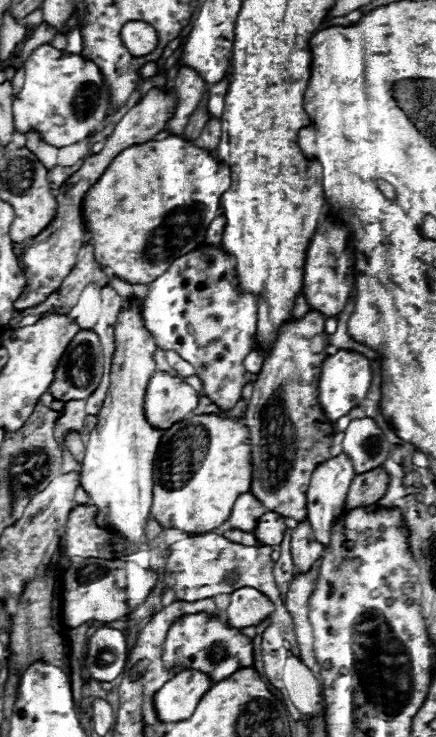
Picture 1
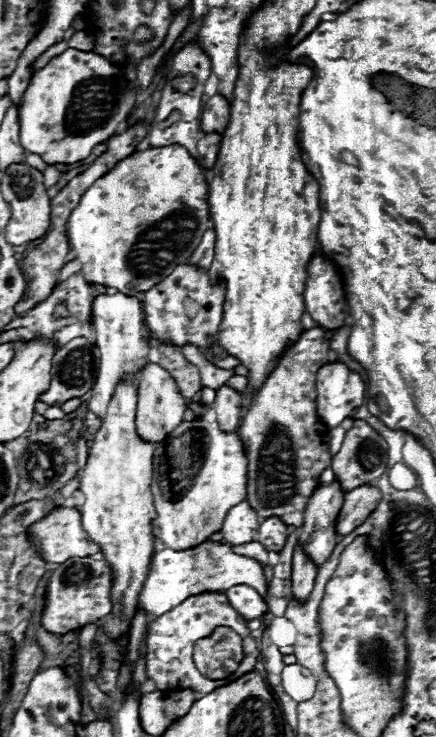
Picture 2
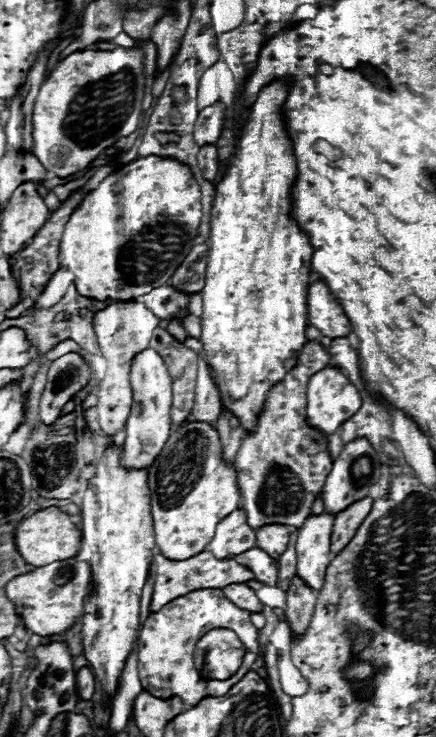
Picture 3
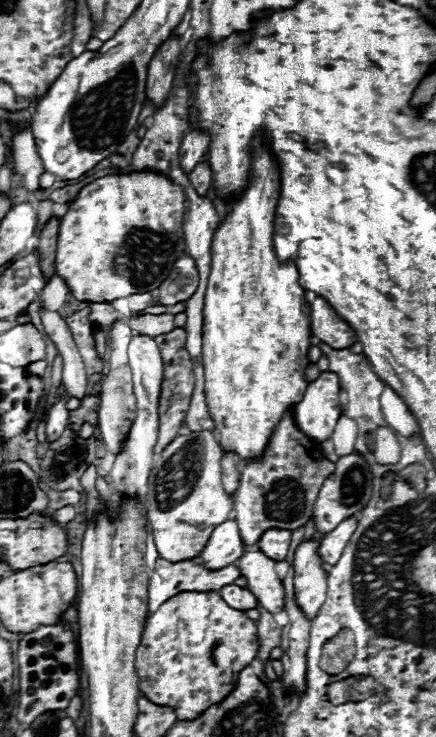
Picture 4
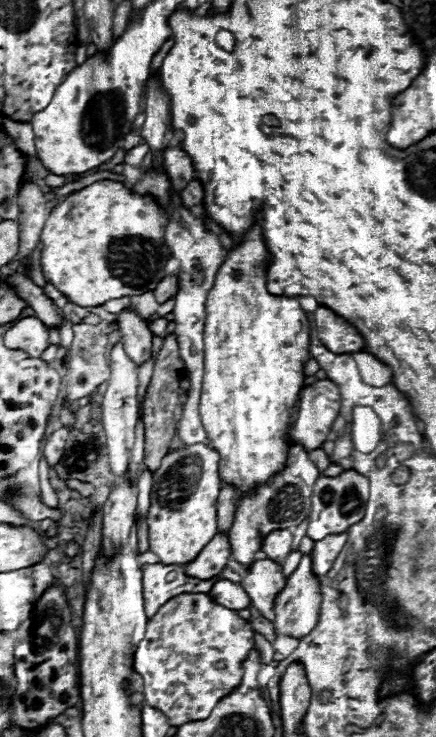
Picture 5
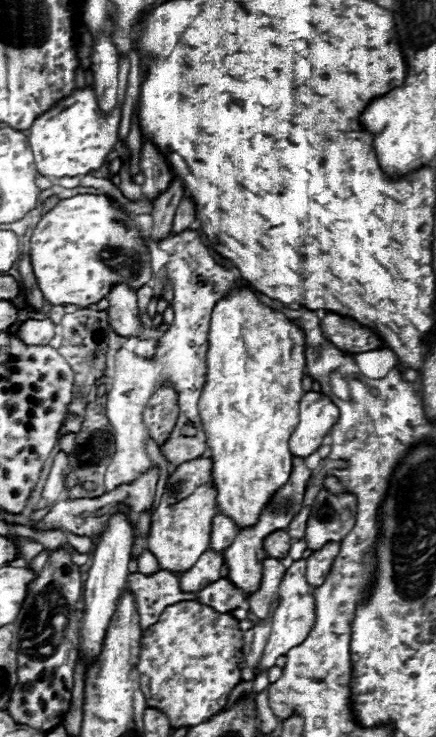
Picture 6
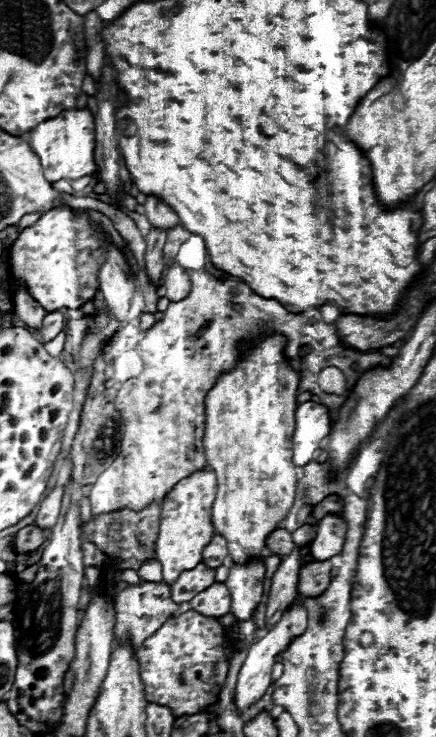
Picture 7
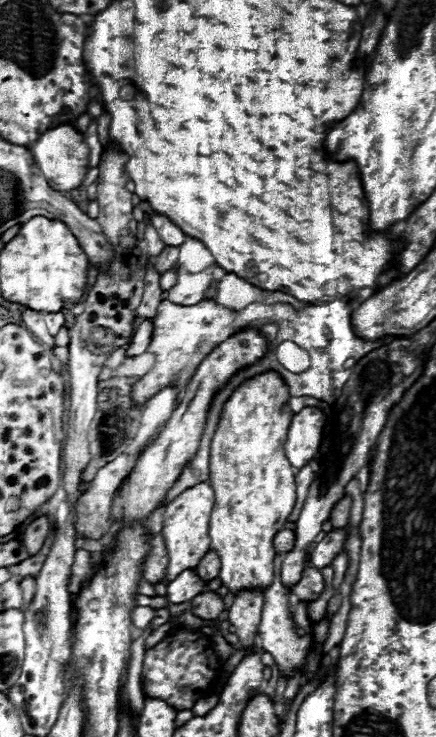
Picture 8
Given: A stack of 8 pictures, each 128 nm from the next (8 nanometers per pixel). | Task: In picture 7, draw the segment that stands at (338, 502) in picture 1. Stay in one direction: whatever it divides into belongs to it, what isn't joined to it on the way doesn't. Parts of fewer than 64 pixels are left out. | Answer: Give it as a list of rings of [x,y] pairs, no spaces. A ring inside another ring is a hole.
[[[300,604],[292,610],[286,610],[284,616],[280,618],[280,622],[268,630],[268,634],[264,638],[260,638],[256,644],[250,646],[248,650],[248,656],[238,672],[238,682],[236,682],[236,690],[234,690],[234,704],[240,712],[244,712],[246,708],[254,706],[262,696],[264,692],[268,690],[268,686],[272,684],[272,666],[274,666],[274,656],[280,654],[294,636],[300,636],[304,630],[306,630],[306,624],[308,624],[308,616],[306,616],[306,606]]]

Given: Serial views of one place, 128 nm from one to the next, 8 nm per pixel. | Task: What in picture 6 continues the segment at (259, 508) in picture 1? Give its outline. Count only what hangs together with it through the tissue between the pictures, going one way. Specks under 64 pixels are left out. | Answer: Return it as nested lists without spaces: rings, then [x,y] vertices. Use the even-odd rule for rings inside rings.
[[[206,550],[190,570],[180,574],[180,588],[198,594],[204,586],[216,582],[216,578],[222,578],[220,576],[222,564],[224,564],[222,554]]]

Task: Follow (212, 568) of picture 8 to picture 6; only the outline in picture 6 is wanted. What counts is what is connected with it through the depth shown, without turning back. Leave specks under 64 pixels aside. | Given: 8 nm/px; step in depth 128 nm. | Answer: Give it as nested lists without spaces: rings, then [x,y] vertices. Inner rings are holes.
[[[216,512],[214,520],[212,520],[212,536],[210,536],[210,550],[216,552],[226,552],[226,548],[234,542],[236,538],[236,526],[230,518],[222,516],[220,512]]]

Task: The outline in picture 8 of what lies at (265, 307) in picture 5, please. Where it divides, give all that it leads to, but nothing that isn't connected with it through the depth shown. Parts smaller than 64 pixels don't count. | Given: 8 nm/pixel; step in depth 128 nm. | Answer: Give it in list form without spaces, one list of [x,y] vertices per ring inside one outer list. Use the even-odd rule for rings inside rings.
[[[266,372],[252,380],[246,380],[232,398],[226,402],[222,418],[218,422],[216,434],[212,438],[210,448],[210,486],[214,490],[214,506],[210,514],[210,548],[216,550],[220,558],[220,572],[218,578],[224,588],[232,594],[240,590],[266,590],[274,580],[274,558],[276,550],[272,546],[272,538],[276,532],[284,528],[288,516],[296,502],[296,484],[294,484],[294,470],[284,456],[284,444],[288,436],[288,426],[292,420],[292,410],[288,408],[288,386],[284,380],[274,374]]]

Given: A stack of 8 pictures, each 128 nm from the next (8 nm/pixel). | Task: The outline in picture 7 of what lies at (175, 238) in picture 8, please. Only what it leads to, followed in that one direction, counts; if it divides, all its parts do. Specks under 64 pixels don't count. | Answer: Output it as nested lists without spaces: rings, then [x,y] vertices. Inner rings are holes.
[[[148,196],[146,198],[146,202],[144,202],[144,216],[148,218],[148,222],[150,222],[152,228],[166,230],[166,232],[172,230],[172,226],[178,226],[180,224],[180,220],[172,212],[172,208],[166,206],[164,202],[160,202],[154,196]]]

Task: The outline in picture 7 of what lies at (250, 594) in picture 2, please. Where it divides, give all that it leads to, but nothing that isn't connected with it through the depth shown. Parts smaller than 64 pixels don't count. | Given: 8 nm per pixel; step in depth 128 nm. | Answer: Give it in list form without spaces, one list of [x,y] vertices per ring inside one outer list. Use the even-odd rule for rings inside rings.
[[[214,582],[210,588],[196,594],[188,606],[200,614],[208,614],[210,618],[222,618],[230,612],[230,592],[226,584]]]

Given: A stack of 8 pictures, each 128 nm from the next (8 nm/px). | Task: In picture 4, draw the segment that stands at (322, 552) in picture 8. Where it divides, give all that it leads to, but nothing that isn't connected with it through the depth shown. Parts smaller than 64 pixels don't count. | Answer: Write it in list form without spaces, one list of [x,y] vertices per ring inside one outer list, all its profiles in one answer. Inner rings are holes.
[[[360,454],[342,456],[336,462],[336,470],[324,480],[324,486],[320,488],[320,494],[318,494],[316,502],[314,502],[312,520],[314,520],[316,532],[328,534],[344,518],[350,518],[350,516],[358,514],[358,512],[362,512],[364,506],[368,506],[370,496],[372,496],[372,474],[370,474],[370,468],[368,468],[366,460]]]

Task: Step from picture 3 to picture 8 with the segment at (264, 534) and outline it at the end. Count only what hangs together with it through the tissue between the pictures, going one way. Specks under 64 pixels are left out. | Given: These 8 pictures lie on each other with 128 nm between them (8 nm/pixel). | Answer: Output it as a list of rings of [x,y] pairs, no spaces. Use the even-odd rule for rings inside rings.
[[[280,530],[276,536],[274,536],[274,550],[278,554],[284,554],[284,552],[290,552],[294,548],[294,542],[296,542],[296,534],[292,530]]]

